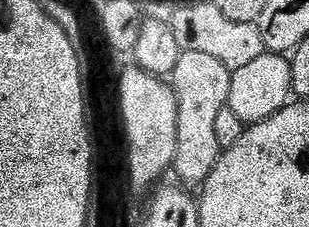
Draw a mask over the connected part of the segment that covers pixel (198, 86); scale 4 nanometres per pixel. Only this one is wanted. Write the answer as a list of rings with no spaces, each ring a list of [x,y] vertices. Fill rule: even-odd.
[[[181,50],[178,65],[170,76],[172,92],[178,101],[178,145],[174,175],[188,189],[203,188],[214,173],[214,165],[222,154],[218,145],[218,113],[228,105],[232,72],[222,61],[209,54]]]

